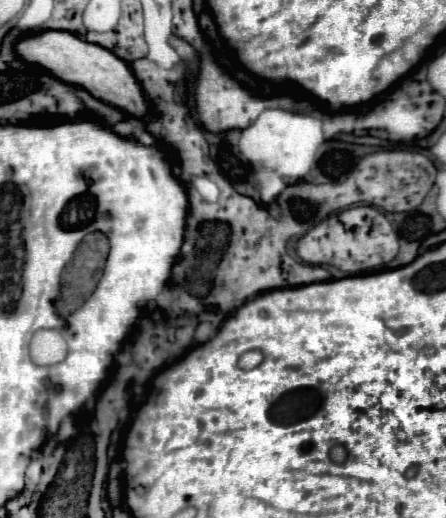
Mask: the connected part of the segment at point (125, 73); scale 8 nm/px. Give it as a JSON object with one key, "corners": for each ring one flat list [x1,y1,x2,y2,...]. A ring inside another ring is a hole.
{"corners":[[50,30,50,32,40,32,34,36,22,38,16,44,16,52,22,56,22,60,26,60,30,64,40,64,42,68,54,72,60,80,86,88,94,98,98,98,106,104,112,104,112,106,128,112,134,118,146,118,150,114,148,100,146,100,144,90,142,90,140,82,136,80,134,72,130,72,126,62,120,60,114,52,110,52,98,44,90,44,84,38,78,38,70,32]]}

